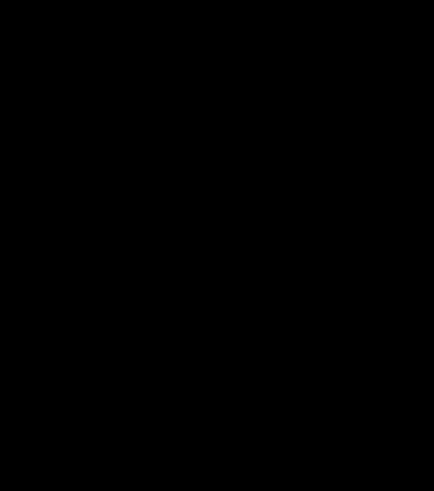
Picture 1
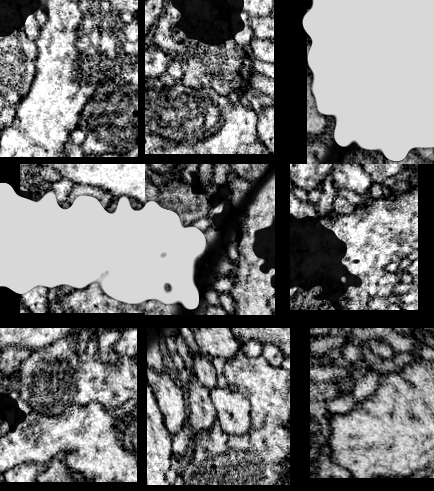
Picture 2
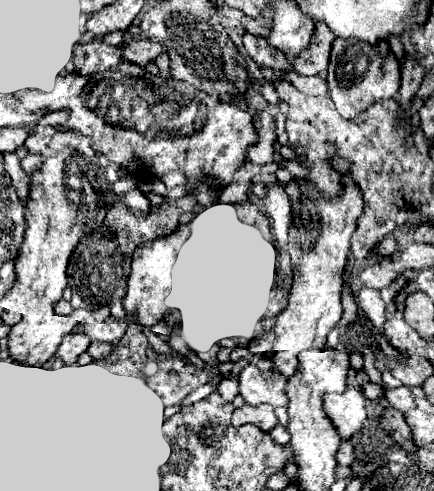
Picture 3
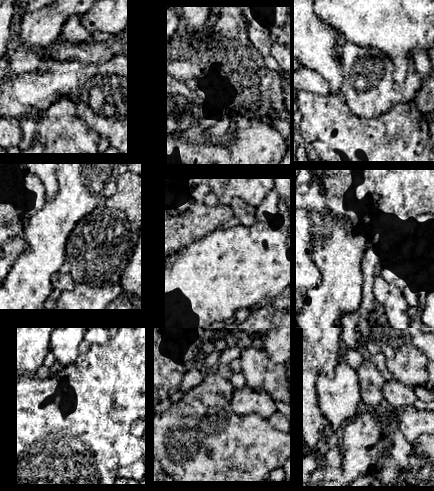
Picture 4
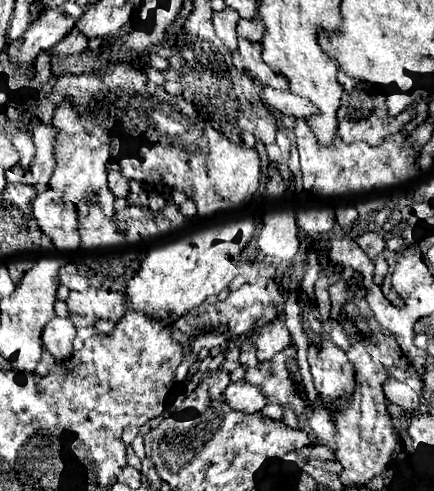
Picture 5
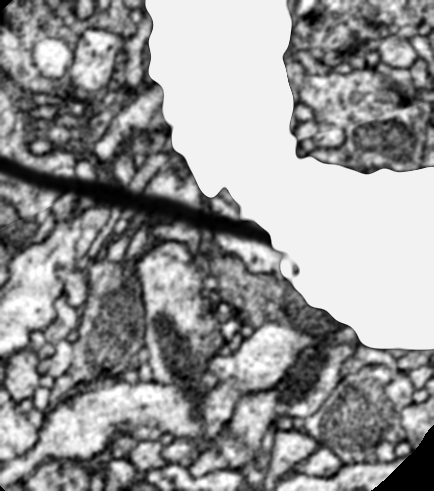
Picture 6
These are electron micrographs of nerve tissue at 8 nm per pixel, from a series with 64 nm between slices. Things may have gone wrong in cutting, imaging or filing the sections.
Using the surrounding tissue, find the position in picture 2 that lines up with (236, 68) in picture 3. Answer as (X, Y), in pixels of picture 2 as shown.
(243, 71)

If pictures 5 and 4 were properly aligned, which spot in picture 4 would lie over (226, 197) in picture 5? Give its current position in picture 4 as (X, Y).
(243, 183)

